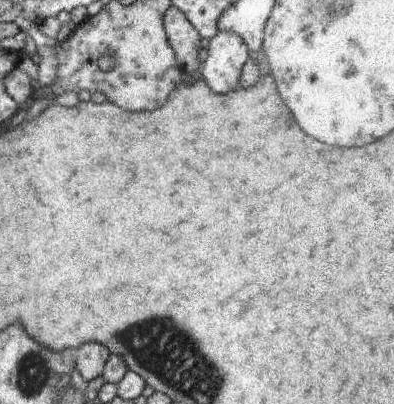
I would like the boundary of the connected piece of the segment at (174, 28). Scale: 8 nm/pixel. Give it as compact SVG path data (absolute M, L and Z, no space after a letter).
M174 5L164 13L163 25L178 66L187 79L196 77L202 64L198 61L198 52L201 49L200 33L190 24L184 13Z

